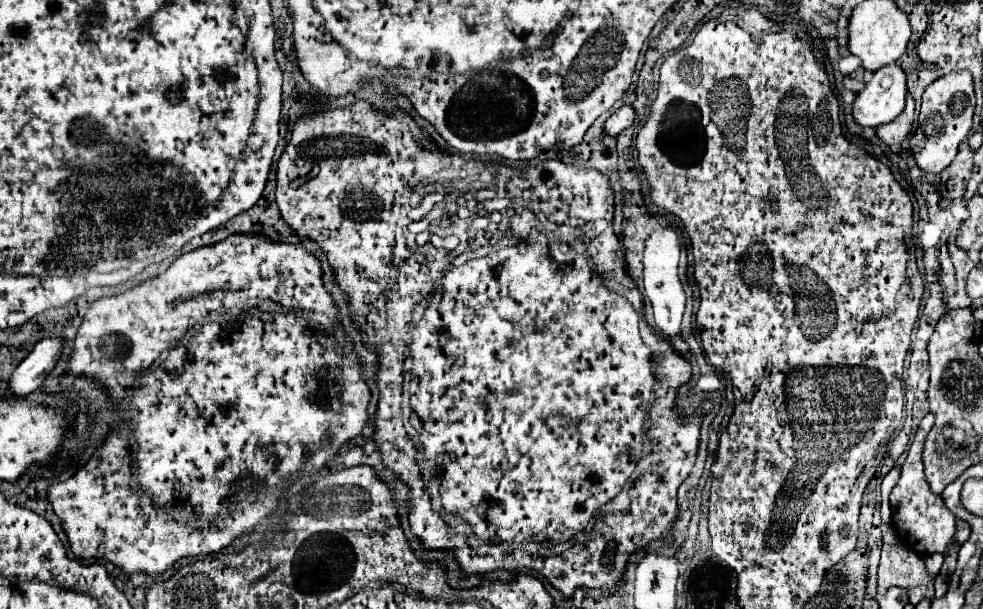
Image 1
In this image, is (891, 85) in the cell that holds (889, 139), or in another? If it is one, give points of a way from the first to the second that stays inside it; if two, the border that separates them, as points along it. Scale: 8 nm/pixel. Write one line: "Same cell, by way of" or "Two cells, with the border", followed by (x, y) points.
Two cells, with the border (876, 129), (877, 126), (892, 122), (901, 114), (905, 109), (906, 95), (908, 95)

